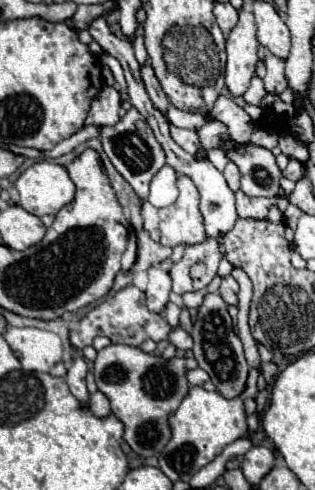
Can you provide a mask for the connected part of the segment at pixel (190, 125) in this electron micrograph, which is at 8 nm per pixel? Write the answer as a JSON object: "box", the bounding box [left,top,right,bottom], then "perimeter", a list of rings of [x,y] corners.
{"box":[168,106,210,130],"perimeter":[[[176,106],[168,108],[168,118],[174,126],[178,128],[186,128],[186,130],[198,130],[204,122],[208,122],[210,118],[206,118],[204,114],[194,114],[194,112],[184,112],[178,110]]]}

